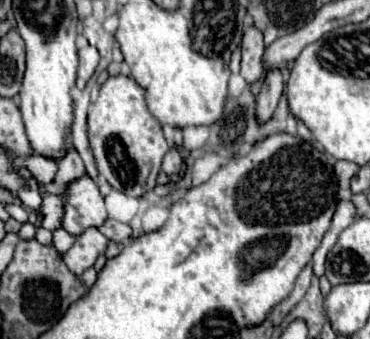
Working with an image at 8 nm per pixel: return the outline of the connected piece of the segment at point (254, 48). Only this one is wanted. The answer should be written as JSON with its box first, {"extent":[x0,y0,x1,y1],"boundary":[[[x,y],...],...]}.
{"extent":[242,26,264,82],"boundary":[[[256,26],[246,28],[244,38],[242,38],[242,76],[246,78],[246,82],[256,82],[264,76],[262,70],[262,54],[264,54],[264,40],[262,40],[262,32]]]}

